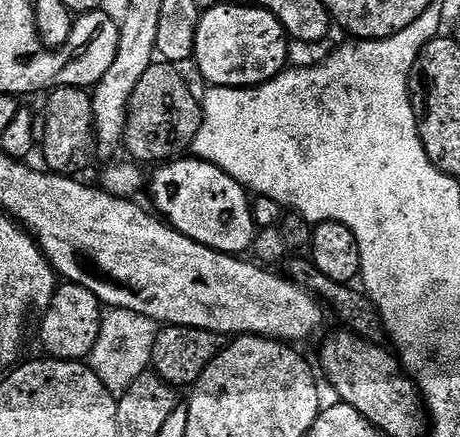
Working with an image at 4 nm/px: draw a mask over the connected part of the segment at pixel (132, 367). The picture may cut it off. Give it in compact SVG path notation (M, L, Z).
M114 307L102 313L97 342L87 362L113 395L120 395L139 375L148 371L158 329L159 324L153 318L129 309Z

